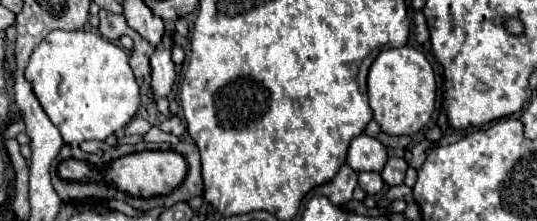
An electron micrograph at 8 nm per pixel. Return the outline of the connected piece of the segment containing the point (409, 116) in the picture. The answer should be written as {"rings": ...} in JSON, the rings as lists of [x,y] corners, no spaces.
{"rings":[[[412,46],[382,50],[367,75],[368,100],[374,120],[382,132],[392,136],[412,136],[432,118],[436,104],[436,76],[422,52]]]}

